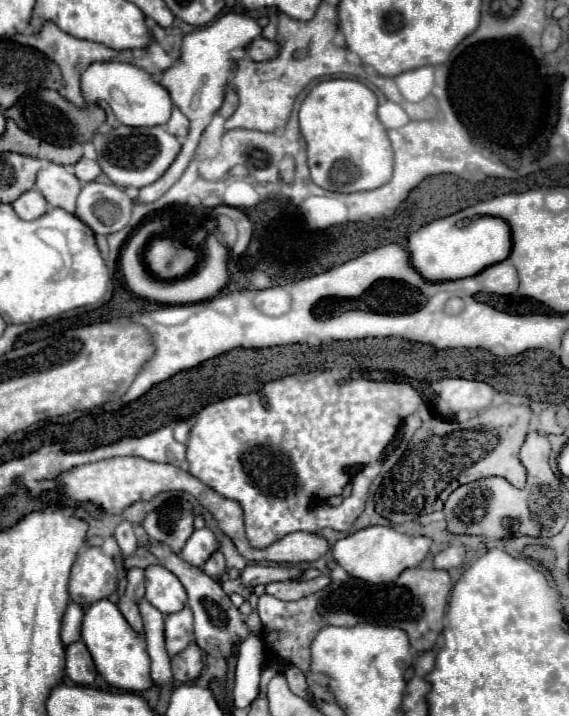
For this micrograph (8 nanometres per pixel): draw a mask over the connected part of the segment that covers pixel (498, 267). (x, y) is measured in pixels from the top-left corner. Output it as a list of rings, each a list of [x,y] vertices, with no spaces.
[[[505,260],[505,264],[495,264],[483,270],[477,278],[487,292],[495,292],[495,294],[509,296],[515,294],[519,288],[517,268],[511,264],[511,260]]]

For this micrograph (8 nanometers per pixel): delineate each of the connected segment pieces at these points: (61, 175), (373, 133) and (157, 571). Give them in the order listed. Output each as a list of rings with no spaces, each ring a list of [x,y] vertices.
[[[49,162],[43,170],[37,172],[35,188],[45,196],[49,206],[75,212],[75,200],[81,192],[81,182],[71,172],[71,168]]]
[[[335,78],[317,84],[299,108],[299,126],[307,142],[311,180],[317,186],[331,192],[359,192],[391,180],[391,142],[377,118],[377,96],[363,82]]]
[[[147,566],[145,568],[145,598],[163,614],[179,612],[185,606],[187,594],[179,578],[163,566]]]

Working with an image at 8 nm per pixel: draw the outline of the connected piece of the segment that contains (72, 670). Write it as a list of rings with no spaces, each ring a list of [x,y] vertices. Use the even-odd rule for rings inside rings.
[[[77,640],[67,646],[67,666],[65,674],[75,682],[75,684],[91,684],[95,680],[95,664],[91,660],[91,654],[87,646]]]

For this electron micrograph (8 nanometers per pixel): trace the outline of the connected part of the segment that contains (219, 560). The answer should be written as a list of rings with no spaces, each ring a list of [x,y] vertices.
[[[215,552],[203,566],[203,572],[213,580],[219,580],[225,574],[225,558],[221,552]]]

